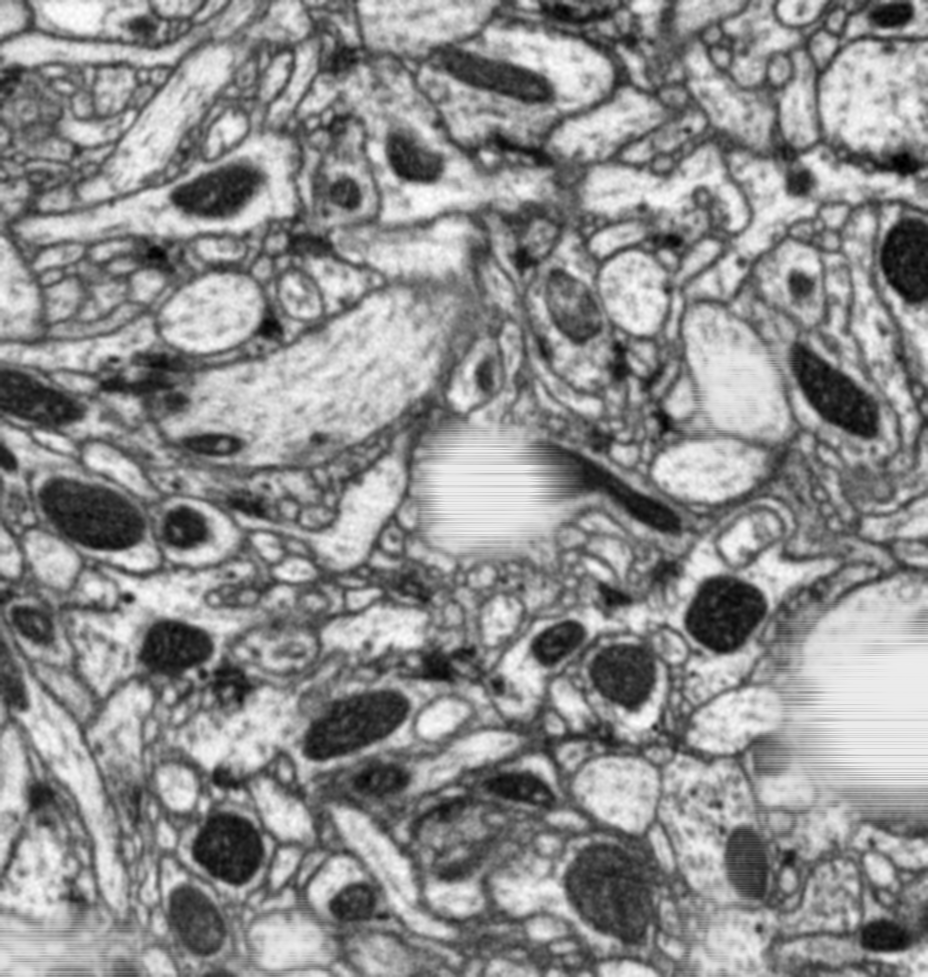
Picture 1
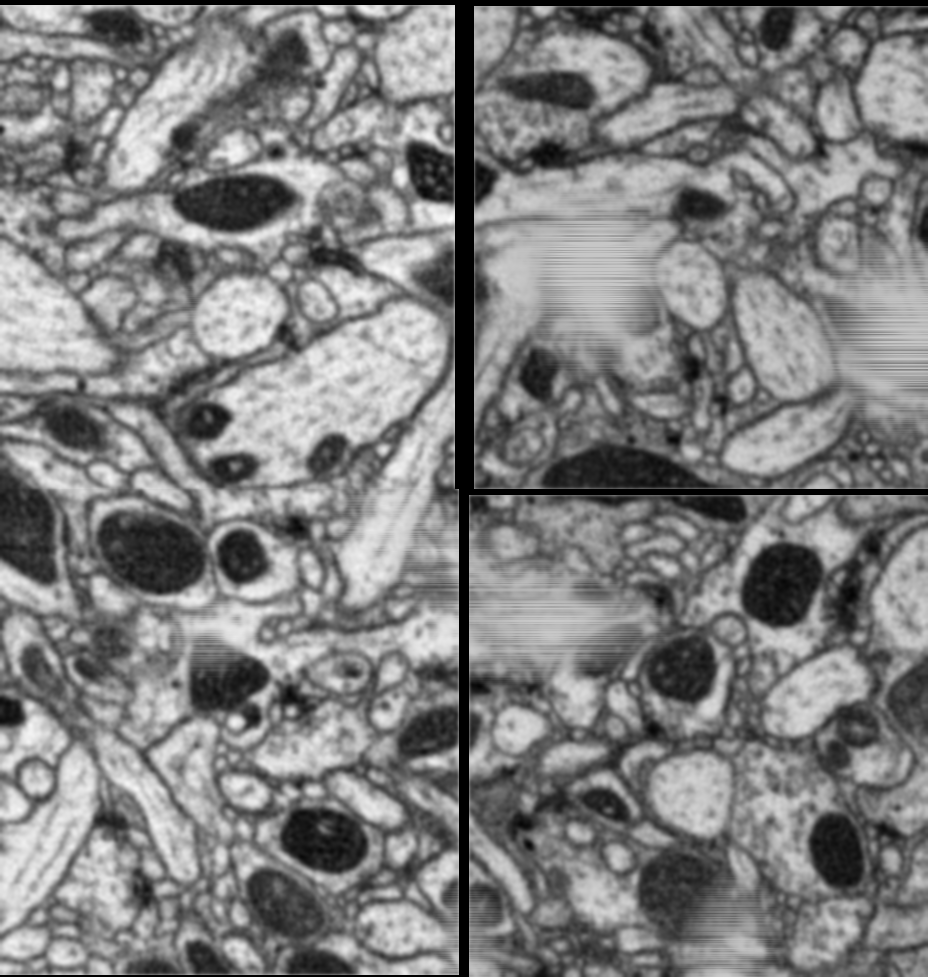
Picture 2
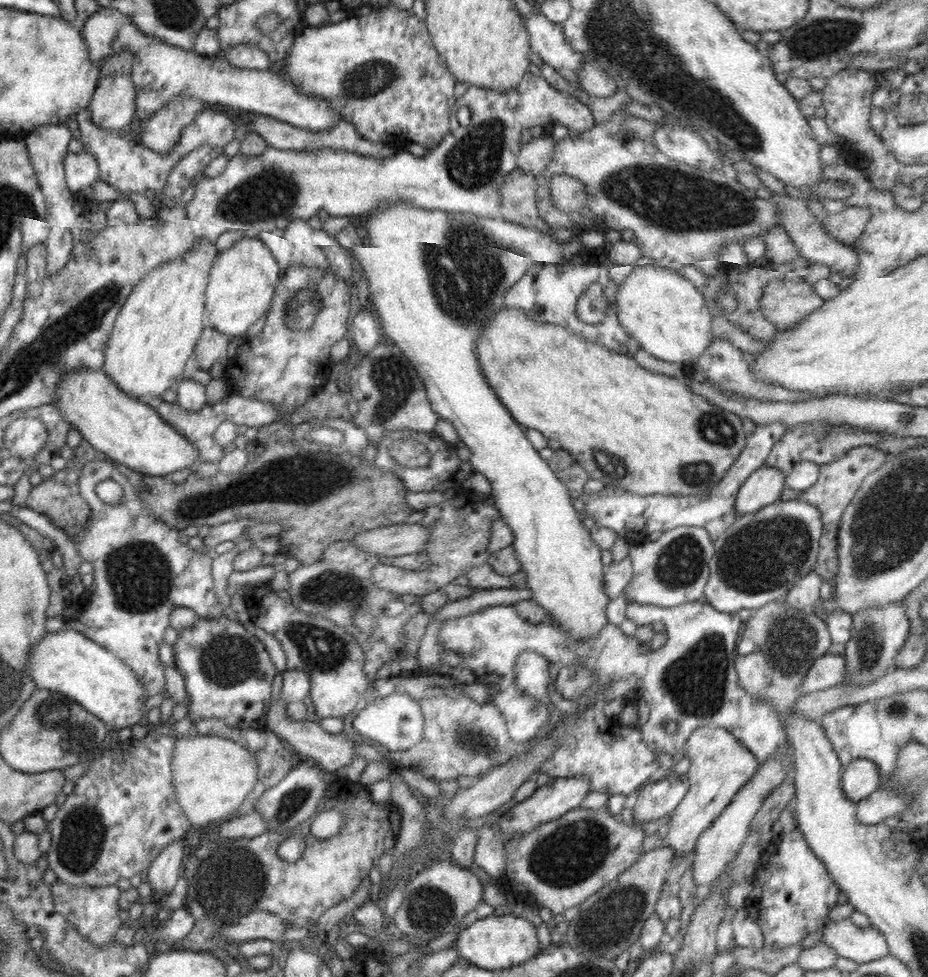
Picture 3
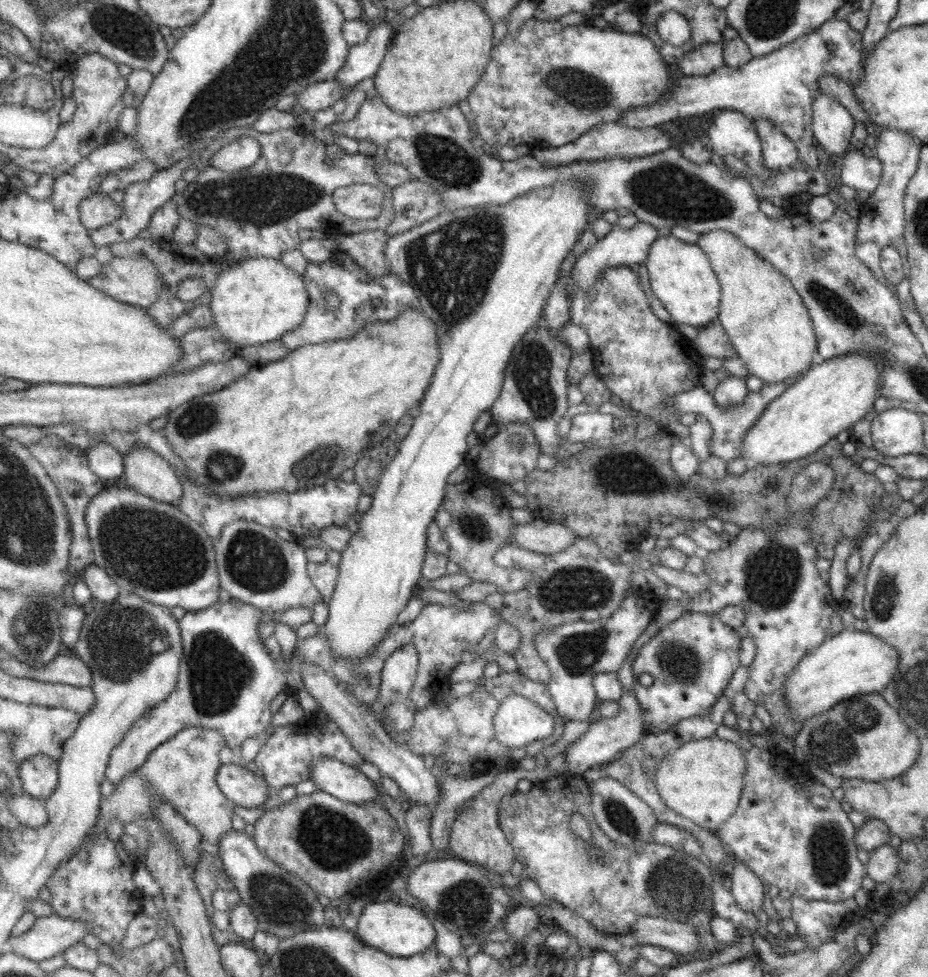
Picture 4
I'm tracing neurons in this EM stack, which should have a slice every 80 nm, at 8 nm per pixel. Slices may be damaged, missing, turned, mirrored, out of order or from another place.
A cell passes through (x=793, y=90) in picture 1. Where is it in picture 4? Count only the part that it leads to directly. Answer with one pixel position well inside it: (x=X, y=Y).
(x=832, y=127)

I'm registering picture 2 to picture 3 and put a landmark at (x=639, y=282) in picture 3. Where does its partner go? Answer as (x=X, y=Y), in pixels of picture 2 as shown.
(x=265, y=281)

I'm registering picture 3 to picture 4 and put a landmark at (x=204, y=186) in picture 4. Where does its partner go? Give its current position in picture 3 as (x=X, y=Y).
(x=730, y=192)

